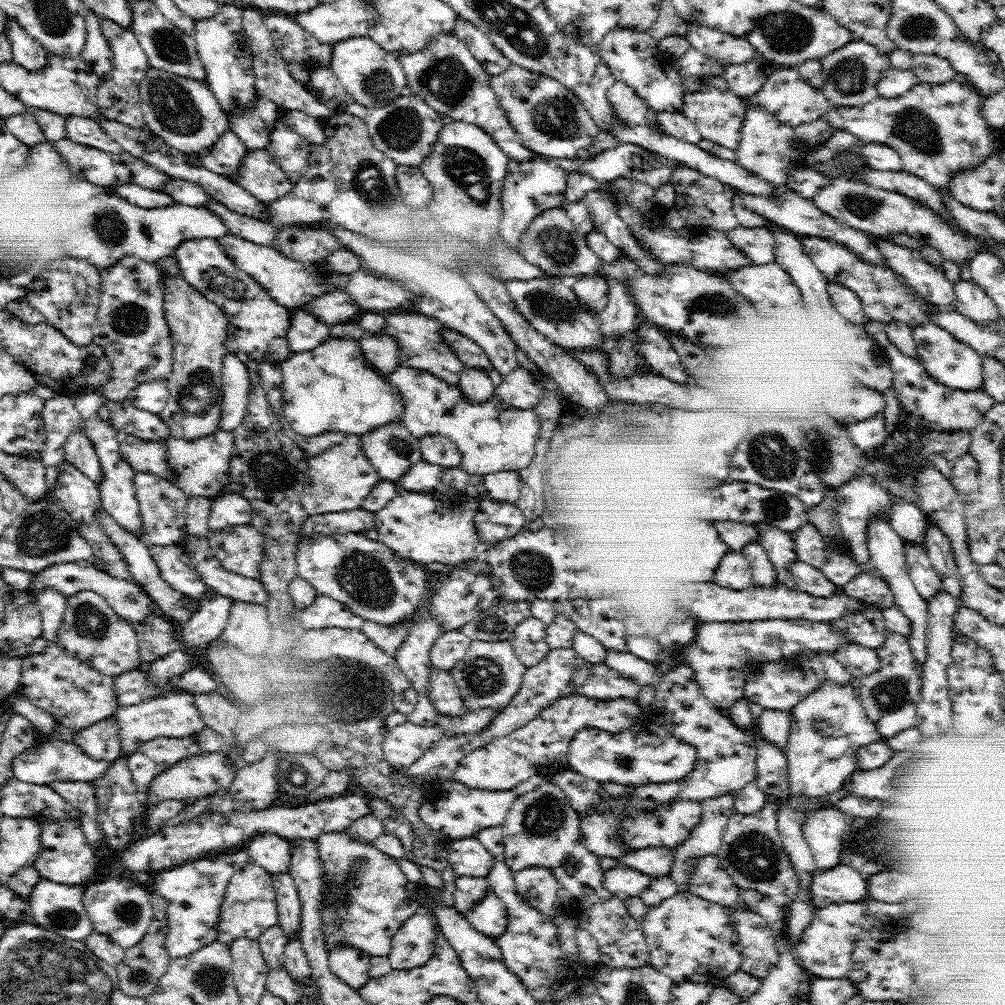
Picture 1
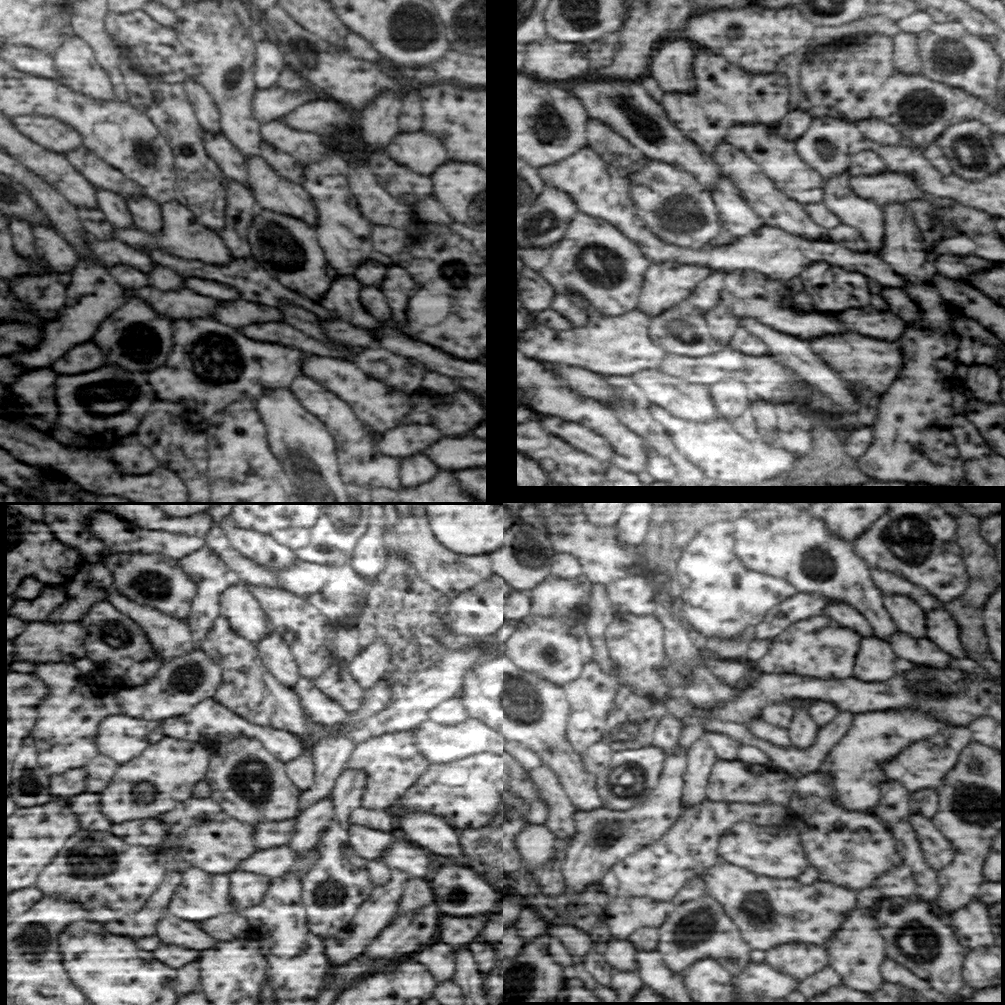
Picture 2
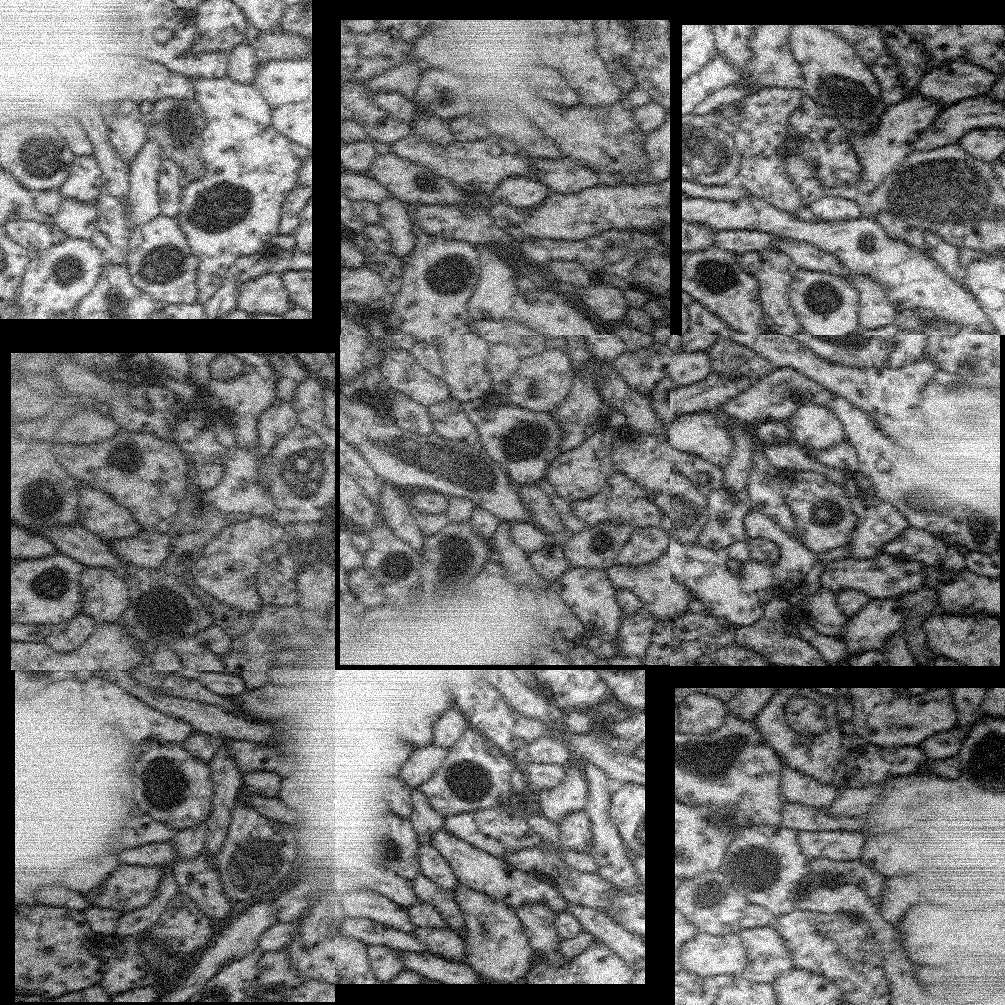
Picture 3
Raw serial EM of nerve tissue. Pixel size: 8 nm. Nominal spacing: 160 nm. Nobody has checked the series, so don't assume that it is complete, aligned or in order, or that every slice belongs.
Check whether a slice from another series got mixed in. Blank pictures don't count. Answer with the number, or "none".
none

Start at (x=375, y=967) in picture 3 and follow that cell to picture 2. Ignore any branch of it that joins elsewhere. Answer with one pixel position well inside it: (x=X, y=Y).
(x=238, y=314)

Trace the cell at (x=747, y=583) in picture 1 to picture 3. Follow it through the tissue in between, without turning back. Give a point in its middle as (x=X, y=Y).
(x=104, y=598)

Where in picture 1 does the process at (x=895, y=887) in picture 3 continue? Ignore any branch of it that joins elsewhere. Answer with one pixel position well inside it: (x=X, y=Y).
(x=843, y=883)

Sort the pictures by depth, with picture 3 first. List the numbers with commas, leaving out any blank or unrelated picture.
3, 2, 1

